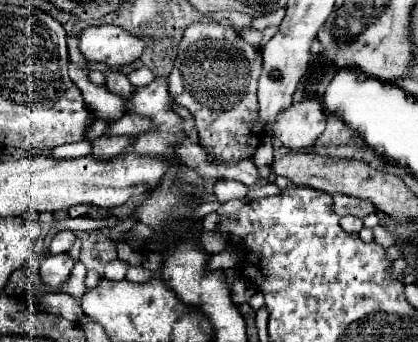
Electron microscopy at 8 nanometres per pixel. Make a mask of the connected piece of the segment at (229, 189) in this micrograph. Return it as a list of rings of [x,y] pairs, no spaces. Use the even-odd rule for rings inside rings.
[[[217,181],[213,193],[221,201],[227,201],[227,199],[245,199],[245,201],[249,201],[247,199],[249,189],[243,183],[237,183],[237,181]]]

